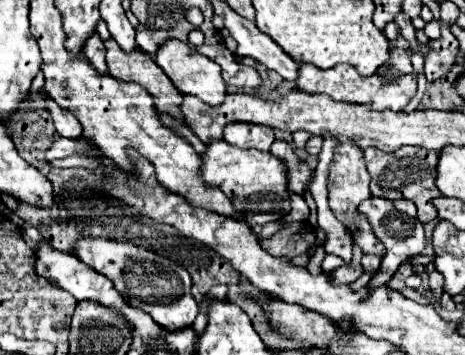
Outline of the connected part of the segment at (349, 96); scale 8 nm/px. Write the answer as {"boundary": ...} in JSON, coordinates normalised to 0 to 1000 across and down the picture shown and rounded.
{"boundary":[[[847,132],[839,144],[839,172],[800,217],[774,217],[766,194],[757,194],[753,183],[723,183],[714,194],[680,194],[680,183],[645,183],[637,245],[662,262],[697,262],[714,273],[718,285],[787,290],[787,296],[796,290],[796,301],[813,313],[817,307],[865,313],[895,262],[895,223],[899,223],[899,206],[886,194],[882,155],[869,138]]]}

